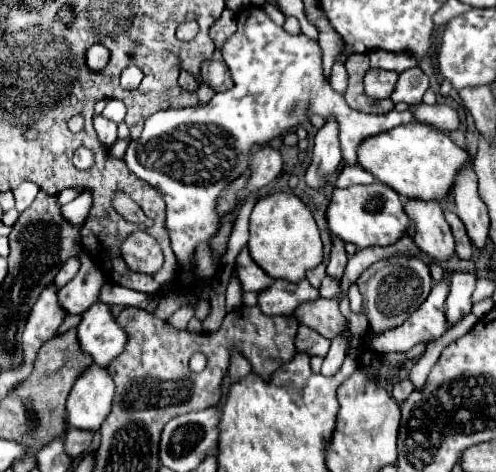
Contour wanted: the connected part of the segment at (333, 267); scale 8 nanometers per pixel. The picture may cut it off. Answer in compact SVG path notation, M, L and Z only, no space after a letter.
M330 234L330 238L332 238L332 254L330 254L326 272L330 276L342 276L346 268L346 260L348 260L348 254L344 250L344 240L340 240L336 234Z

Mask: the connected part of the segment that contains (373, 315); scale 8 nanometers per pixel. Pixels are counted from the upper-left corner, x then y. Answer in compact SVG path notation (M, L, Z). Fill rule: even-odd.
M402 256L398 260L382 260L364 270L356 280L362 294L362 314L368 318L368 330L380 334L390 328L398 328L406 318L418 310L418 306L428 298L432 288L432 278L428 264L422 258Z

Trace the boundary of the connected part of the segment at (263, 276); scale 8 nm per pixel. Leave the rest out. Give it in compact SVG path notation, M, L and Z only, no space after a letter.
M242 248L242 252L236 258L236 272L238 278L242 282L244 290L252 290L252 292L262 292L268 286L272 286L272 278L250 258L248 250Z

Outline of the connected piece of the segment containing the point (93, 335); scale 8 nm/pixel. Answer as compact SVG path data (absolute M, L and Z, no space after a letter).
M100 302L92 304L92 306L82 314L82 320L80 320L80 324L78 324L76 330L78 330L80 350L82 350L84 354L90 354L92 360L94 360L98 366L102 366L102 368L106 368L106 366L122 352L122 346L126 344L126 332L118 326L116 318L114 318L112 312L110 312L110 306L102 306Z

